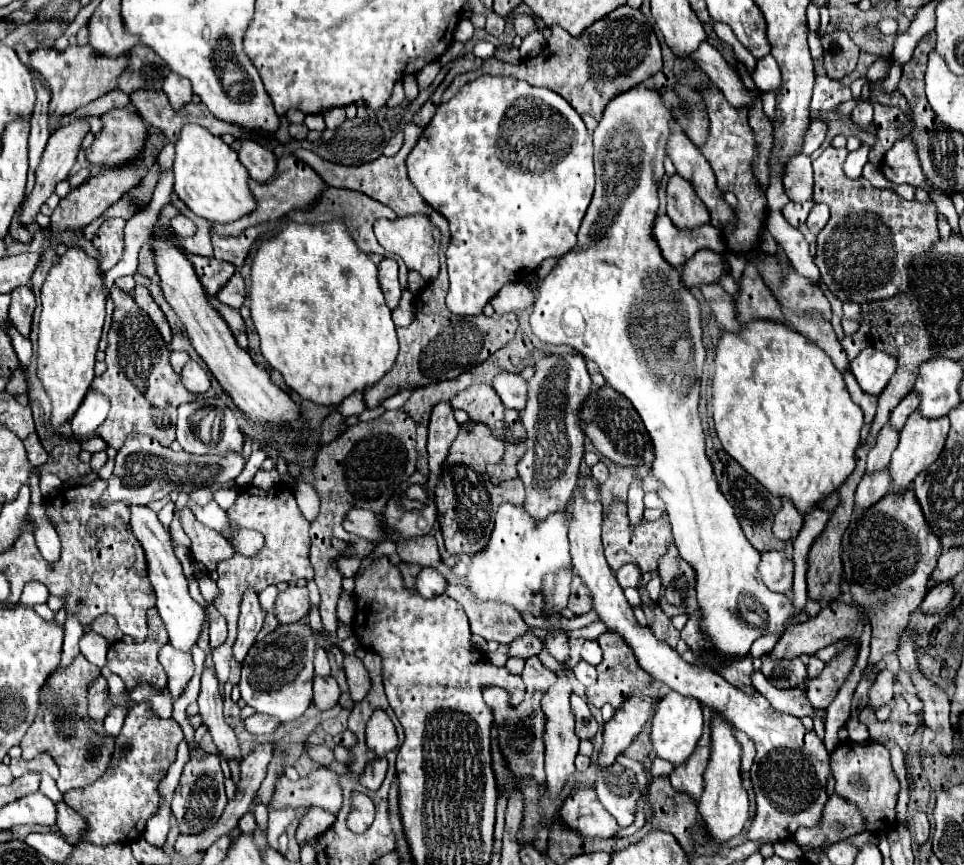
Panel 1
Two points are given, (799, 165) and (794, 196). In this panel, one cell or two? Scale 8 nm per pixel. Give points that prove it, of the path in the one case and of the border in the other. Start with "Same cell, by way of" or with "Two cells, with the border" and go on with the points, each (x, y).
Same cell, by way of (796, 181)

